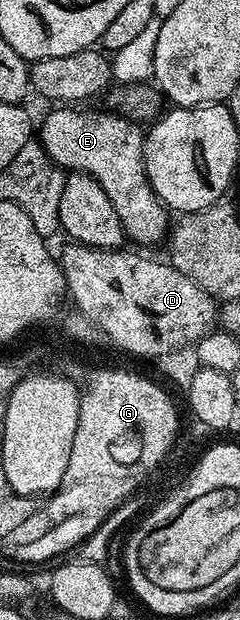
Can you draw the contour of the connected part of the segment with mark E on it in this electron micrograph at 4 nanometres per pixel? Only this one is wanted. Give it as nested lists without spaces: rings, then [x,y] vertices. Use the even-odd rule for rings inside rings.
[[[54,107],[54,112],[47,113],[42,124],[40,121],[39,141],[43,150],[61,169],[87,174],[103,186],[103,194],[111,198],[111,206],[130,241],[157,244],[161,240],[162,243],[171,220],[165,217],[167,209],[155,190],[151,190],[145,173],[142,125],[116,111],[80,112],[77,108],[80,107]]]

